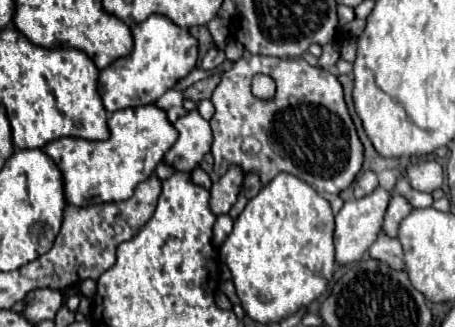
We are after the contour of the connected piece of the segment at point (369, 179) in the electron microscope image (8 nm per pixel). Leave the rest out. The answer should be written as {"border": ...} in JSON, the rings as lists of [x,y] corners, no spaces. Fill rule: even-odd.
{"border":[[[367,170],[367,172],[359,174],[357,180],[355,180],[355,184],[353,184],[353,188],[355,188],[355,198],[363,198],[363,196],[371,194],[377,186],[379,186],[379,182],[377,182],[377,174],[375,174],[375,172],[369,172],[369,170]]]}

